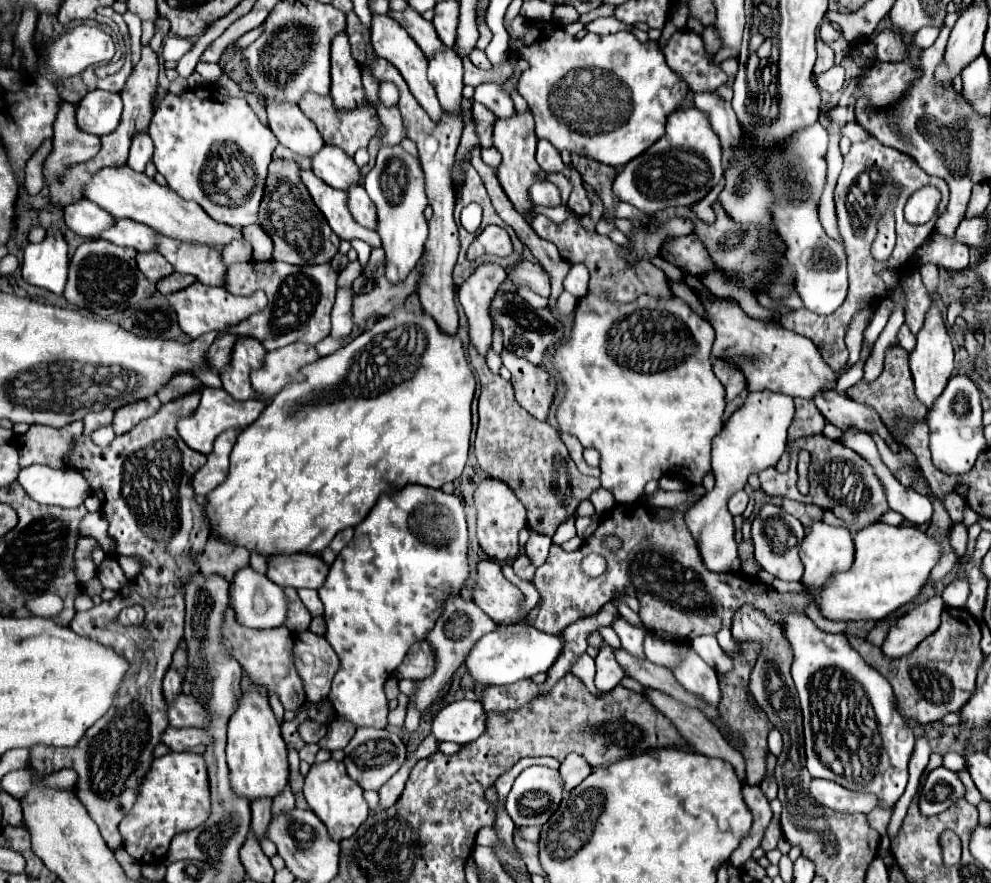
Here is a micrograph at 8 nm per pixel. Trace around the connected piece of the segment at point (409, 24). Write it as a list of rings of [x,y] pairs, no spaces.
[[[406,8],[404,12],[394,12],[388,10],[388,16],[396,18],[400,22],[402,28],[406,28],[406,32],[416,40],[416,44],[422,48],[422,52],[430,58],[434,56],[434,52],[438,52],[438,48],[446,48],[440,40],[438,34],[432,26],[432,22],[424,20],[414,8]]]

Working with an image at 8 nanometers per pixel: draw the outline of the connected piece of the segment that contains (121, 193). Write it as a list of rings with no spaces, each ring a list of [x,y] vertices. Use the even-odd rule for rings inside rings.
[[[128,166],[98,170],[94,174],[94,178],[86,184],[84,196],[118,218],[136,220],[140,224],[154,228],[156,232],[160,232],[168,238],[182,240],[188,244],[194,242],[194,244],[206,244],[206,246],[226,246],[232,240],[242,238],[240,230],[212,220],[200,208],[200,204],[196,204],[192,200],[184,200],[170,186],[160,186],[146,174],[138,174],[138,172],[130,170]]]

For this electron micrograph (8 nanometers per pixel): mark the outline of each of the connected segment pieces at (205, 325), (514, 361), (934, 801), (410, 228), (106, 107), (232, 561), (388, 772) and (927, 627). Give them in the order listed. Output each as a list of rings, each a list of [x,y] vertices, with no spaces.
[[[194,282],[190,288],[184,288],[180,292],[174,292],[168,296],[170,306],[174,306],[174,312],[178,314],[178,322],[182,330],[190,338],[198,338],[206,332],[224,332],[226,328],[240,324],[254,312],[260,312],[262,306],[266,306],[266,296],[262,292],[254,292],[252,296],[234,296],[226,292],[226,288],[218,286],[204,286],[202,282]]]
[[[506,348],[502,350],[502,364],[512,374],[510,382],[514,386],[518,404],[528,410],[534,418],[544,422],[548,418],[548,410],[556,394],[556,378],[548,370],[518,358]]]
[[[948,768],[930,770],[922,796],[920,796],[920,812],[924,816],[934,816],[956,804],[964,796],[964,784],[958,774]]]
[[[382,146],[374,168],[364,178],[364,188],[378,208],[376,232],[386,250],[386,278],[398,282],[416,266],[428,238],[428,224],[424,218],[428,200],[424,194],[424,172],[420,160],[410,156],[402,146]]]
[[[106,90],[88,92],[78,104],[78,126],[84,132],[104,136],[116,130],[122,114],[122,100],[118,94]]]
[[[218,540],[206,542],[206,548],[198,558],[200,572],[204,576],[218,574],[230,582],[234,578],[234,572],[238,572],[238,568],[246,568],[250,562],[250,552],[246,548],[230,546],[232,544],[222,544]]]
[[[358,728],[348,746],[344,748],[344,764],[348,770],[348,776],[358,782],[362,790],[380,790],[382,784],[386,784],[394,772],[404,764],[406,760],[406,744],[398,738],[398,734],[390,730],[378,730],[378,728]]]
[[[932,596],[924,604],[910,610],[906,616],[898,618],[898,624],[890,628],[882,644],[882,654],[888,658],[902,658],[910,654],[926,636],[938,630],[944,606],[946,604],[940,596]]]

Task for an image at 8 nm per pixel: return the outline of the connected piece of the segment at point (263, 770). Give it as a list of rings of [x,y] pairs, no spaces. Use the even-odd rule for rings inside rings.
[[[262,690],[244,692],[238,710],[230,716],[226,760],[230,770],[230,784],[242,798],[276,798],[288,786],[290,770],[286,744],[280,734],[280,724],[276,722],[268,698]]]

